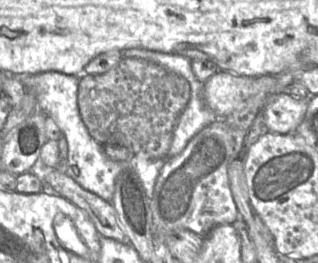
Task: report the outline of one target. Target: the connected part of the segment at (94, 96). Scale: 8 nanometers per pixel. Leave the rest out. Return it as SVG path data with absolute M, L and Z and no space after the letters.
M122 58L104 74L79 76L78 108L89 134L101 145L113 144L126 147L131 155L144 154L150 159L166 159L173 140L173 132L181 113L190 101L189 82L152 62L138 58Z

